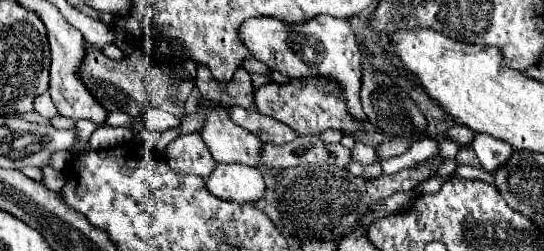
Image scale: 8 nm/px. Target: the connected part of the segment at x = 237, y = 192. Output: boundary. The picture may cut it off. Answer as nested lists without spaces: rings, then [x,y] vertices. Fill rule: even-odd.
[[[218,163],[206,181],[206,189],[218,199],[234,203],[256,203],[266,193],[266,181],[254,167]]]

